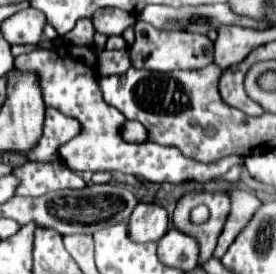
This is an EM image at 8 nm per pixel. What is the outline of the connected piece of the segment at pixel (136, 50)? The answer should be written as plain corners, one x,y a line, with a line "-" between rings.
136,22
134,32
136,32
136,42
130,46
130,58
134,68
172,72
172,70
196,70
214,62
214,44
204,34
194,34
184,30
164,32
164,30
152,28
146,22

